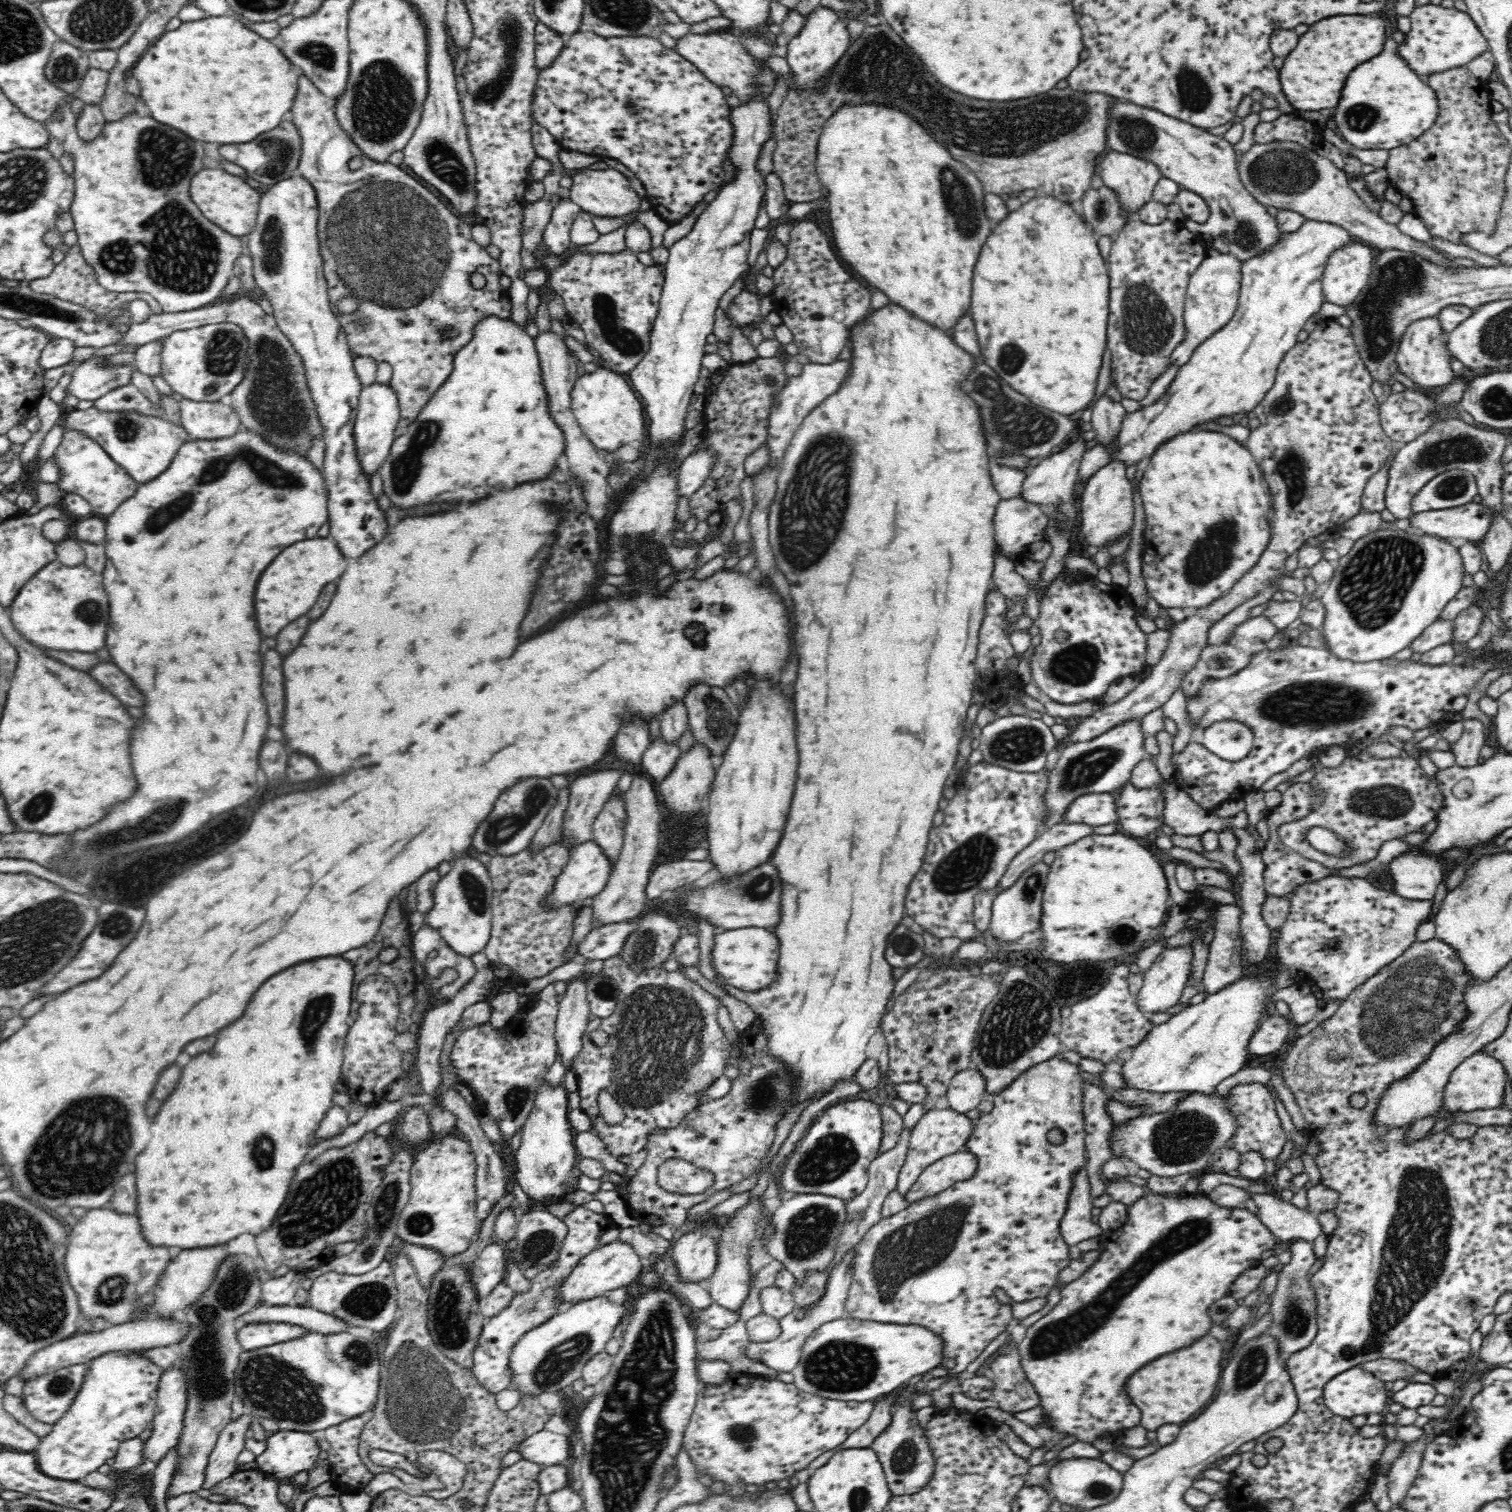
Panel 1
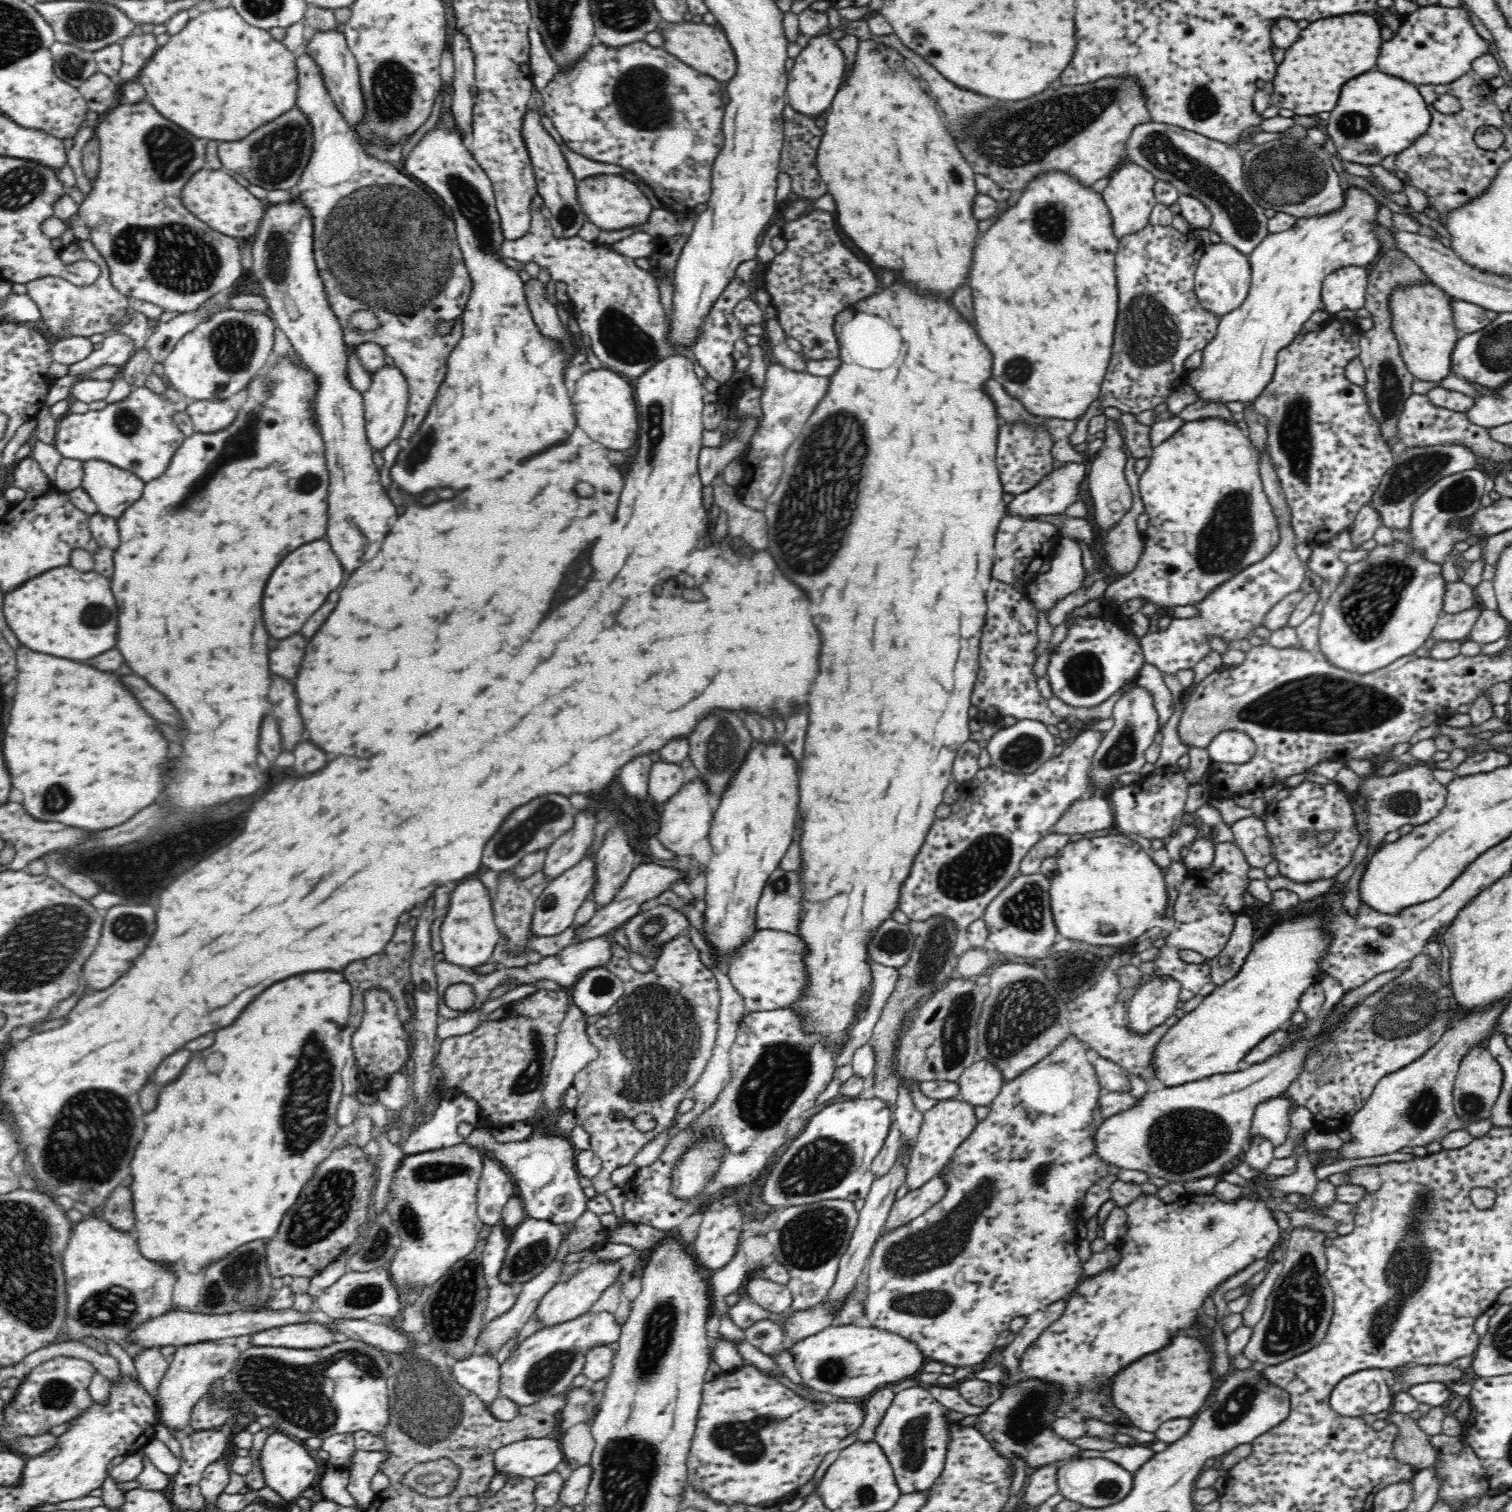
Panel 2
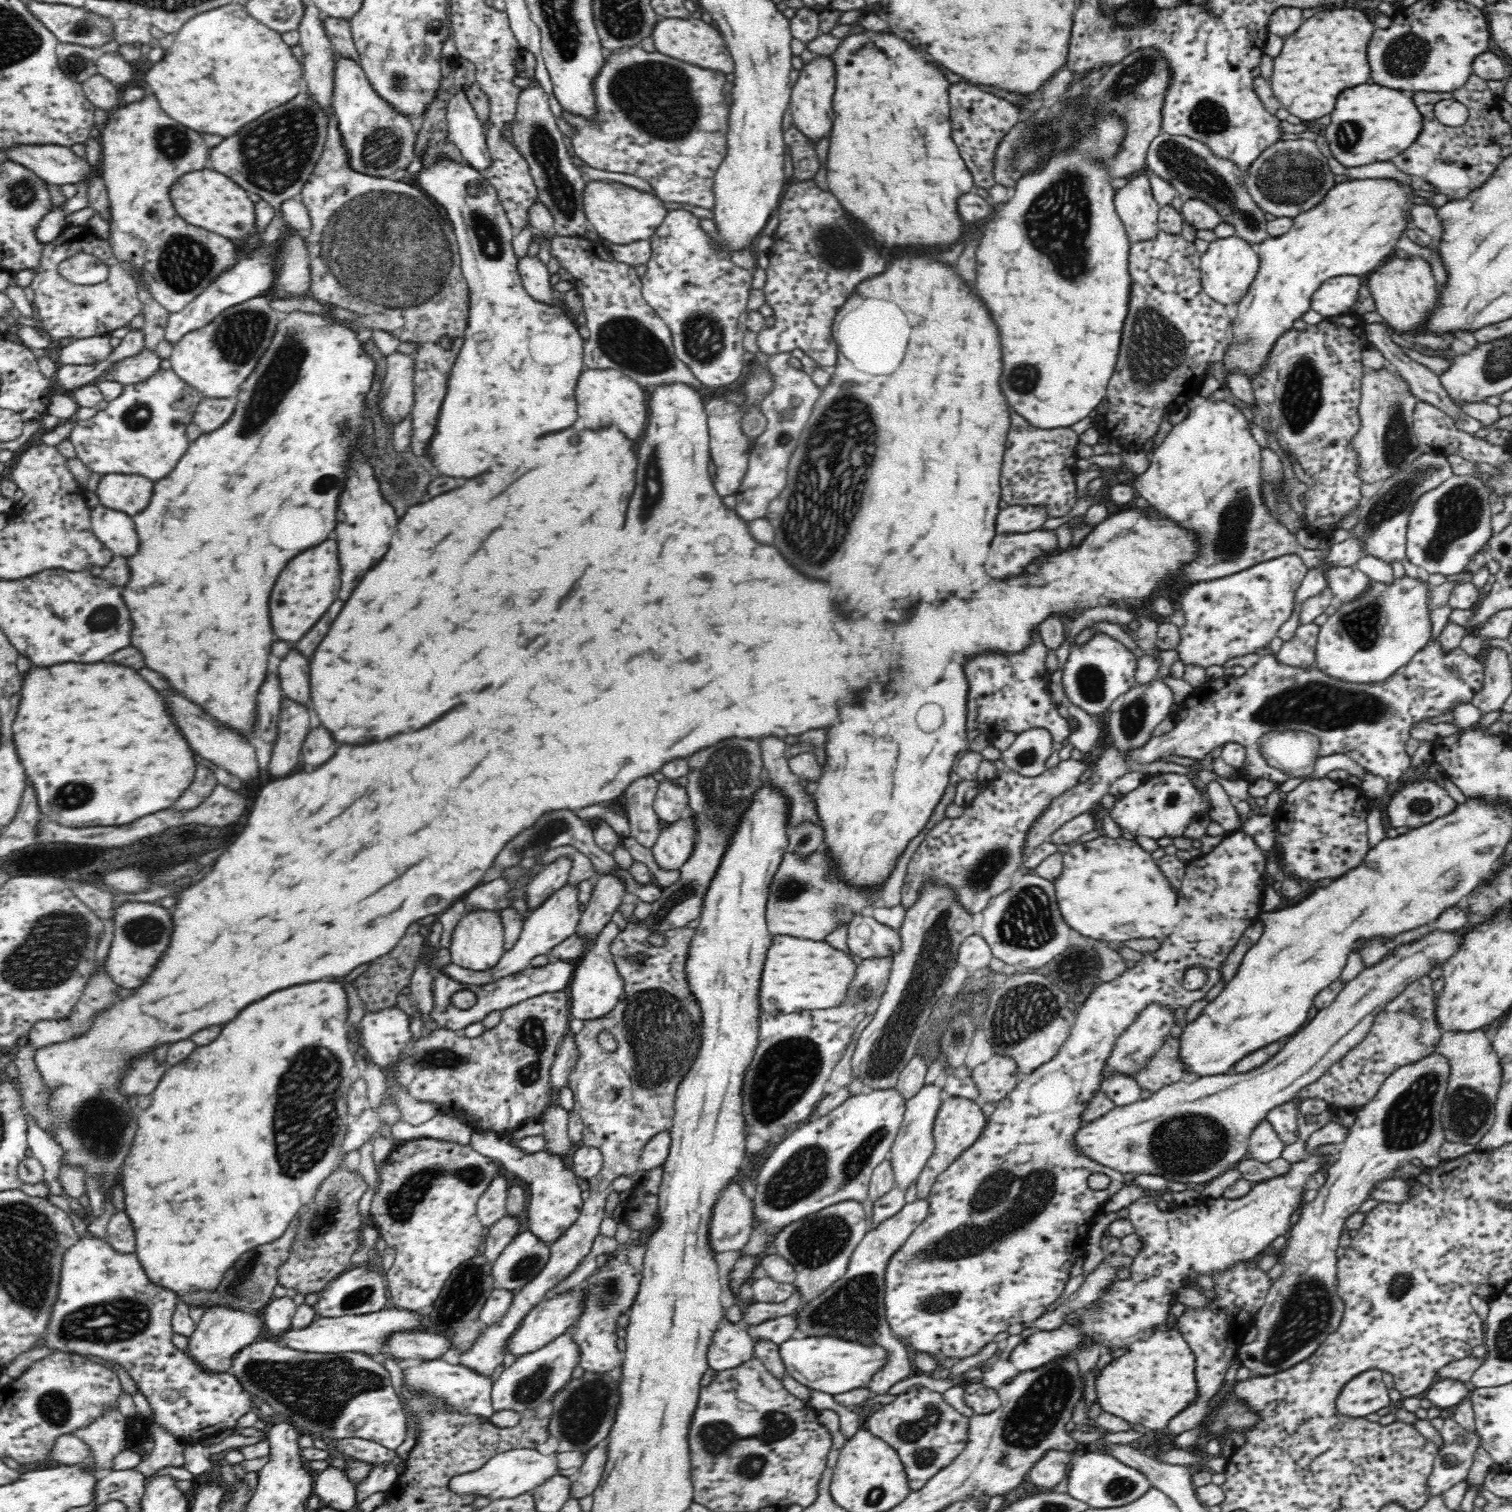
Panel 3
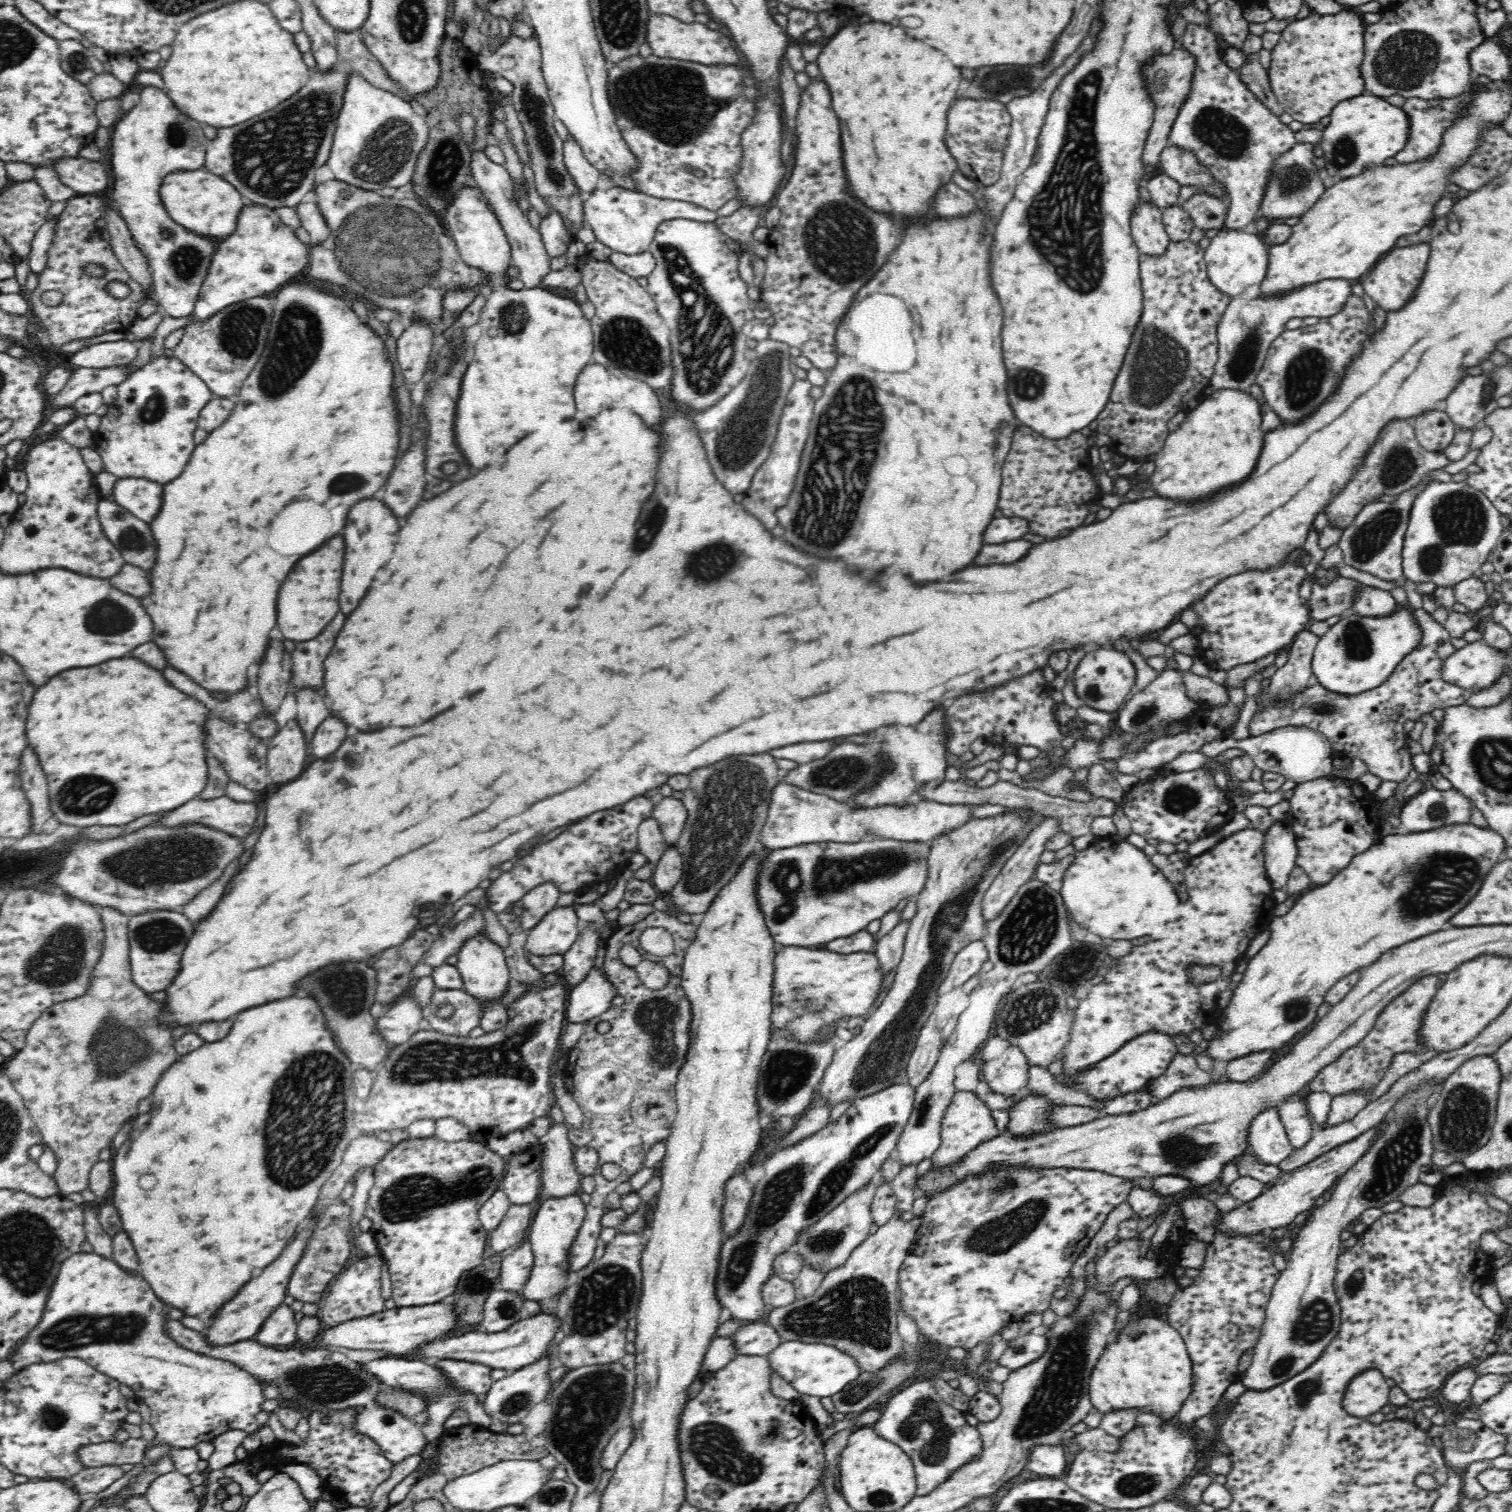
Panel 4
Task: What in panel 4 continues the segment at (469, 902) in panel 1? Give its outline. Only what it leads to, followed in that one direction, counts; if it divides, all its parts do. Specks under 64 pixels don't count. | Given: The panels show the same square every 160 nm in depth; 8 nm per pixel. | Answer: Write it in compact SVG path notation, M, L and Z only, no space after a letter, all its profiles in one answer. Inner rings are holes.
M480 934L471 938L459 950L458 963L455 966L462 977L462 990L470 997L478 999L478 1007L482 1011L480 1028L486 1033L504 1028L509 1019L508 1004L503 1002L503 996L509 991L510 971L506 965L505 954L496 943Z

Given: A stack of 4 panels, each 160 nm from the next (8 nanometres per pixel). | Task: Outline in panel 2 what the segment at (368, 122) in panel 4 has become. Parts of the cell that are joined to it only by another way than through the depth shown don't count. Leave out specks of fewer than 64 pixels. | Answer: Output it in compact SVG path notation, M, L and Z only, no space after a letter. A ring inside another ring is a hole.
M307 31L305 38L307 41L305 51L309 52L313 60L318 63L322 78L332 100L350 125L350 129L357 134L359 144L363 148L374 146L380 150L388 150L388 152L392 150L396 143L390 145L390 141L384 139L384 137L369 137L366 139L366 137L362 137L362 134L358 133L359 124L365 121L365 112L368 110L365 106L364 95L361 89L358 63L353 52L349 49L343 31Z

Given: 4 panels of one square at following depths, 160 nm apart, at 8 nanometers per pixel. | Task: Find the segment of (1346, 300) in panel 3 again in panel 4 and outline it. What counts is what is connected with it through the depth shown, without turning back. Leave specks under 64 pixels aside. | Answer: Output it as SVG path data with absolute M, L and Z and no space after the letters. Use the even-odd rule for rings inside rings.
M1326 279L1312 284L1304 284L1298 288L1290 288L1288 292L1278 292L1278 294L1268 294L1263 296L1259 294L1254 298L1233 297L1228 303L1226 310L1223 312L1222 318L1216 328L1217 340L1217 361L1214 367L1214 374L1211 378L1211 385L1214 389L1220 388L1237 388L1238 390L1248 390L1252 388L1254 392L1256 380L1270 345L1285 330L1286 323L1292 318L1310 318L1317 316L1318 318L1328 318L1338 314L1341 308L1346 304L1346 298L1351 294L1350 282L1344 279Z

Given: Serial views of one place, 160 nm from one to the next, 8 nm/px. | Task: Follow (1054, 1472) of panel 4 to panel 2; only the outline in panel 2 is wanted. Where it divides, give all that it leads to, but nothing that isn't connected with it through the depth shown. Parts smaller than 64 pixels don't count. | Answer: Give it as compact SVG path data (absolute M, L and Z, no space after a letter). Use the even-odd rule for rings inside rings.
M1119 1445L1114 1450L1100 1452L1099 1450L1082 1450L1078 1454L1074 1454L1075 1458L1095 1458L1103 1457L1116 1464L1122 1466L1129 1472L1135 1473L1142 1465L1145 1465L1154 1455L1151 1448L1141 1445L1134 1445L1133 1447L1127 1445ZM1059 1461L1050 1462L1044 1466L1037 1467L1029 1471L1026 1479L1026 1494L1024 1494L1024 1504L1027 1506L1038 1506L1050 1496L1059 1493L1058 1471Z

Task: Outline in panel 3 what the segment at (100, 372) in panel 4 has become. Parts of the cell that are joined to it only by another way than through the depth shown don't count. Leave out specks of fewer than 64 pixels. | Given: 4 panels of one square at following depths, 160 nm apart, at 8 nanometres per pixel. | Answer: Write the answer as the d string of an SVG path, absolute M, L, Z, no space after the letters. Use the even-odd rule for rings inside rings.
M144 348L134 356L114 362L97 381L116 381L123 385L142 382L160 368L161 360L156 351Z

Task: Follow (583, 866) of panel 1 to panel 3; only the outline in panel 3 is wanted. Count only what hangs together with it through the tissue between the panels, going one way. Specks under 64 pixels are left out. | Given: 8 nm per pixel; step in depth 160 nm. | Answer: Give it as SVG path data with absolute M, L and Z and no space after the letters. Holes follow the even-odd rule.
M564 886L562 889L555 892L544 904L541 904L535 911L528 913L523 924L520 938L516 944L509 950L505 951L500 961L493 969L484 972L476 972L466 970L458 965L449 963L441 966L438 972L454 979L463 985L486 986L490 982L500 980L505 976L510 976L515 972L520 972L530 968L530 960L540 956L547 956L548 952L561 942L569 939L574 933L581 919L582 904L578 901L578 887Z

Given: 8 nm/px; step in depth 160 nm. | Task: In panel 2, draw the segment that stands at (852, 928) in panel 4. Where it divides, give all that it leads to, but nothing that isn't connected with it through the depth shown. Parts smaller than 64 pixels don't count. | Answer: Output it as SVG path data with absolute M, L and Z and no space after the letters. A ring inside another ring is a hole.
M776 869L757 906L758 930L800 932L803 892L798 873Z

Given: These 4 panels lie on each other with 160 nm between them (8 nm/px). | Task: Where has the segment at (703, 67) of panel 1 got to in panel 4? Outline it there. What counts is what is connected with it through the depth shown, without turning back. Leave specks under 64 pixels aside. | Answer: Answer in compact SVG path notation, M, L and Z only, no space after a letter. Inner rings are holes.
M650 13L646 30L646 42L654 56L658 58L678 58L678 60L690 60L700 64L744 64L742 56L738 56L736 48L732 48L732 42L720 30L712 30L704 24L694 21L686 24L680 19L666 16L666 14Z

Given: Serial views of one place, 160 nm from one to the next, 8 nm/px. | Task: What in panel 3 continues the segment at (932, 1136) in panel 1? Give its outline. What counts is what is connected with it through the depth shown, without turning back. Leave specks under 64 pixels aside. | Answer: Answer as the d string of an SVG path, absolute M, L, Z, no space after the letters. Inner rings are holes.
M944 1097L944 1104L942 1104L942 1108L938 1112L936 1122L934 1122L933 1130L936 1148L934 1154L930 1156L926 1167L917 1178L916 1190L918 1199L927 1198L938 1176L948 1170L966 1150L972 1148L971 1146L982 1136L982 1132L986 1130L986 1124L988 1122L983 1114L981 1102L962 1097Z

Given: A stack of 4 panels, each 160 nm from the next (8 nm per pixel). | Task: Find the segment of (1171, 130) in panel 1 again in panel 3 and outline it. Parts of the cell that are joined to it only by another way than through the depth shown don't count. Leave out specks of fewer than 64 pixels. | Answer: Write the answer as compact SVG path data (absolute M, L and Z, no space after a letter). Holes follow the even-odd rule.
M1162 131L1150 144L1146 165L1156 176L1170 182L1182 201L1199 199L1213 206L1224 222L1234 226L1235 235L1246 242L1261 243L1269 237L1266 213L1250 197L1243 183L1242 171L1232 162L1213 156L1204 144L1186 136L1172 136Z

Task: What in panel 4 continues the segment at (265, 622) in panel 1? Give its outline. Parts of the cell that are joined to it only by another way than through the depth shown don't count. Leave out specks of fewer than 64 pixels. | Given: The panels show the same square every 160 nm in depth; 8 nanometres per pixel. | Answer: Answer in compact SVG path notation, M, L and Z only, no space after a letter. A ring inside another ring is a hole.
M336 536L310 556L304 556L294 566L294 572L290 572L278 596L278 628L284 634L284 640L294 642L312 640L334 620L334 616L340 610L338 594L340 594L342 564L344 564L344 538Z

